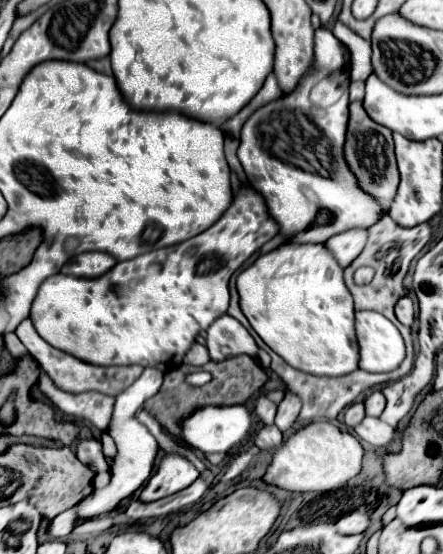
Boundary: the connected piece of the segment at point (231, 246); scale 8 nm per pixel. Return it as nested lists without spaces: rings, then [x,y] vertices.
[[[241,185],[231,207],[207,231],[179,245],[157,249],[129,261],[119,261],[109,273],[97,279],[73,275],[51,275],[39,287],[33,301],[33,325],[53,347],[93,365],[143,365],[171,371],[181,365],[195,335],[205,331],[229,309],[229,279],[259,247],[279,233],[263,195],[251,185]]]

